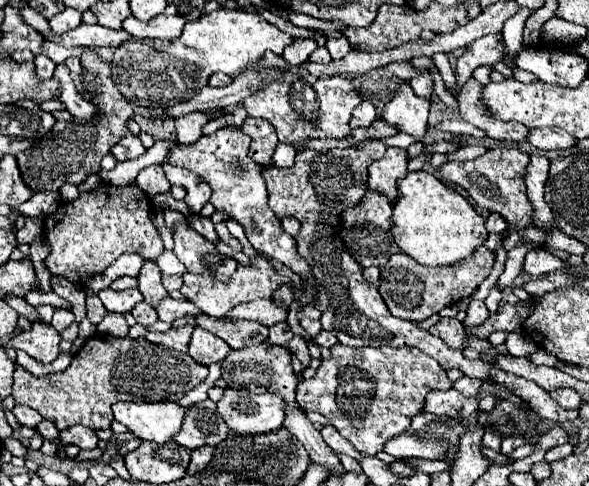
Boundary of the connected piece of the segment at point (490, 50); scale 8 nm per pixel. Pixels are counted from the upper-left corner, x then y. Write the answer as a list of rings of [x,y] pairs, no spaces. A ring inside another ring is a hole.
[[[488,35],[488,37],[480,37],[480,41],[474,41],[468,51],[458,59],[458,65],[456,65],[456,91],[452,93],[458,93],[464,83],[472,77],[472,71],[480,65],[492,65],[492,63],[498,63],[502,61],[506,55],[506,49],[502,45],[502,37],[500,35]]]

